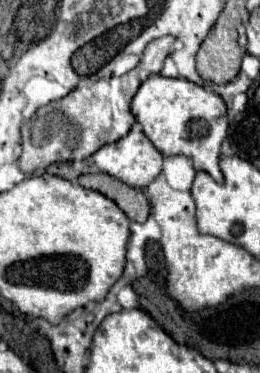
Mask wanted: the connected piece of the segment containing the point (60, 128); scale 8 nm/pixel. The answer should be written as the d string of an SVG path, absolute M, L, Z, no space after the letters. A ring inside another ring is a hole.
M161 37L147 45L139 65L121 77L101 79L93 85L77 87L71 95L51 101L49 105L41 107L35 117L29 119L29 141L23 141L23 153L19 157L19 169L31 175L35 169L45 169L47 165L55 163L57 157L61 161L83 161L91 157L99 147L123 139L135 123L131 113L131 99L141 87L141 83L159 73L163 67L165 57L169 55L169 47L173 45L173 37ZM81 127L81 129L75 129ZM73 141L73 145L69 145Z

